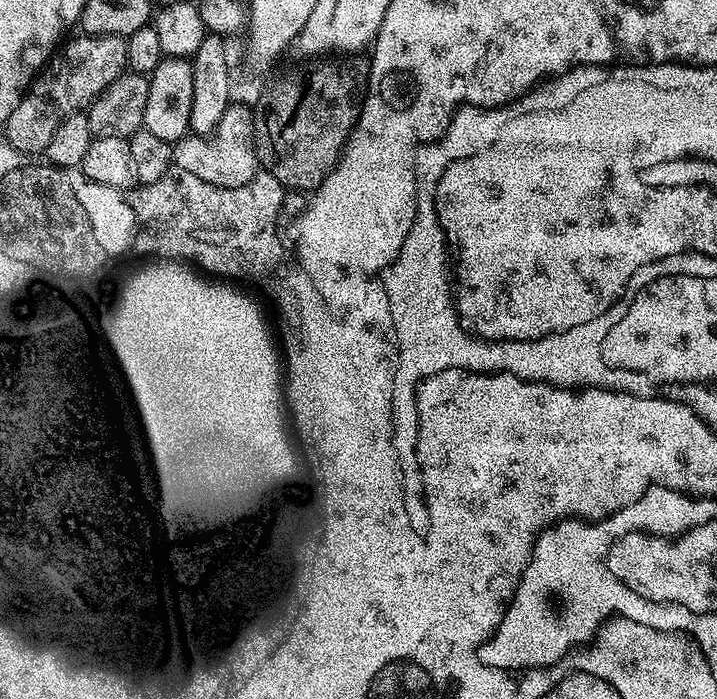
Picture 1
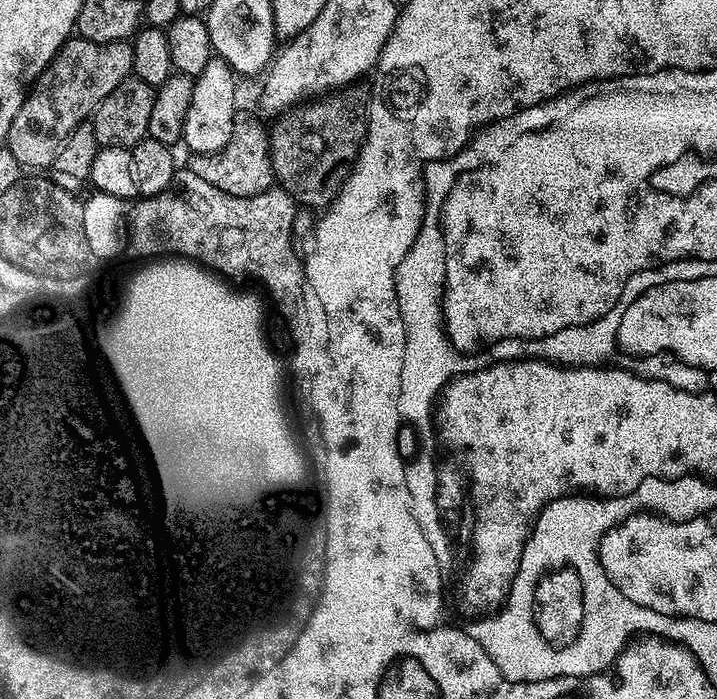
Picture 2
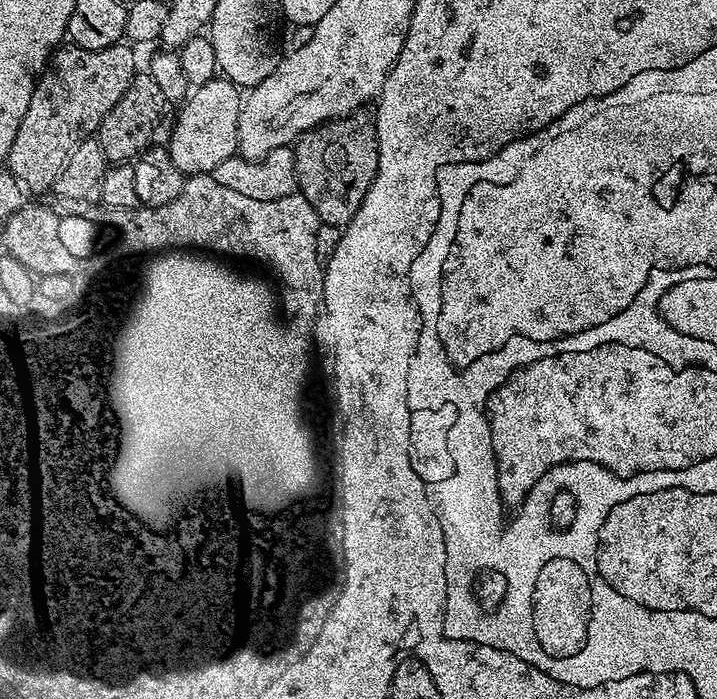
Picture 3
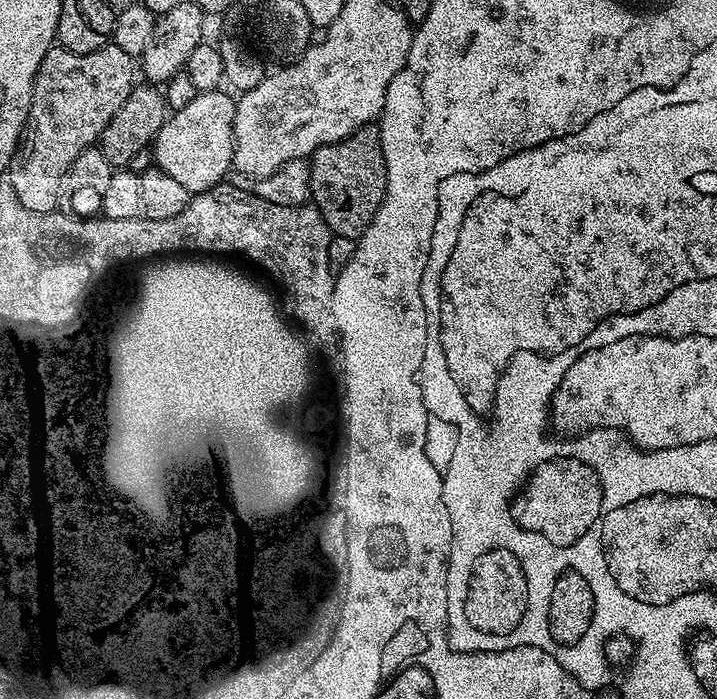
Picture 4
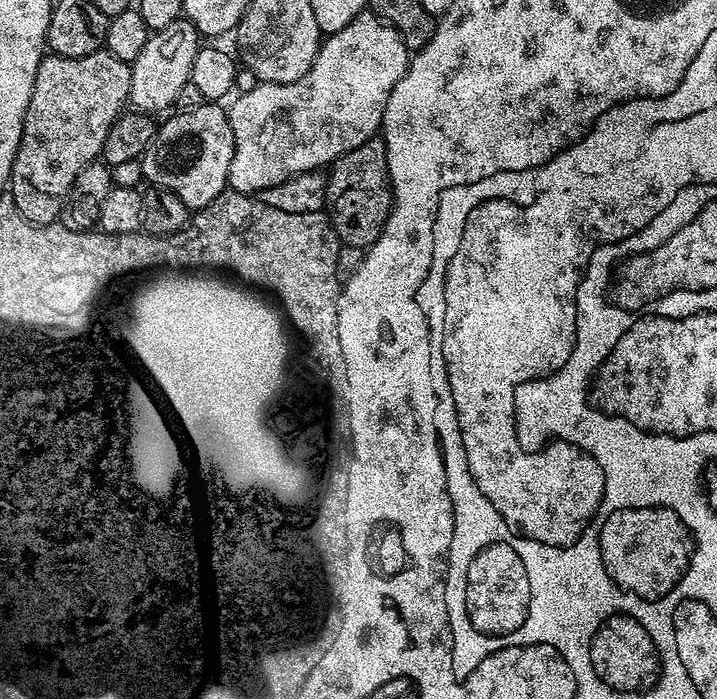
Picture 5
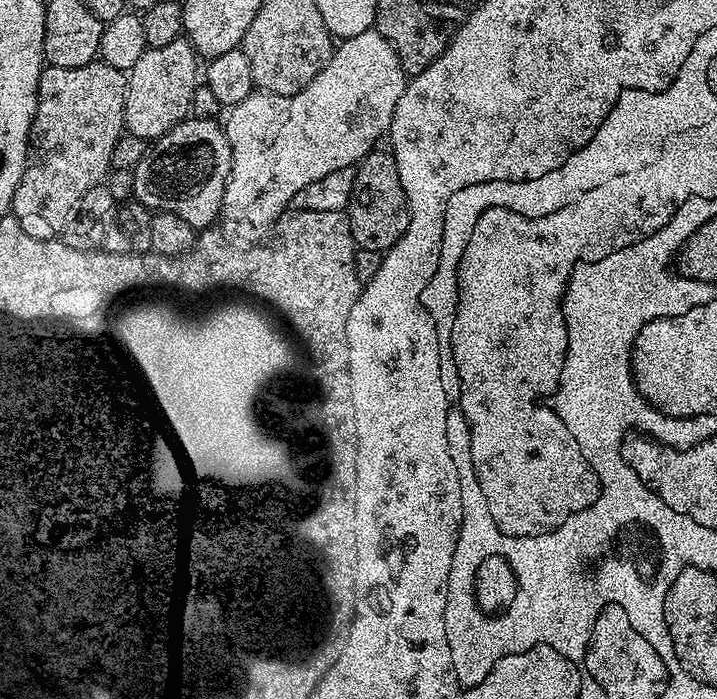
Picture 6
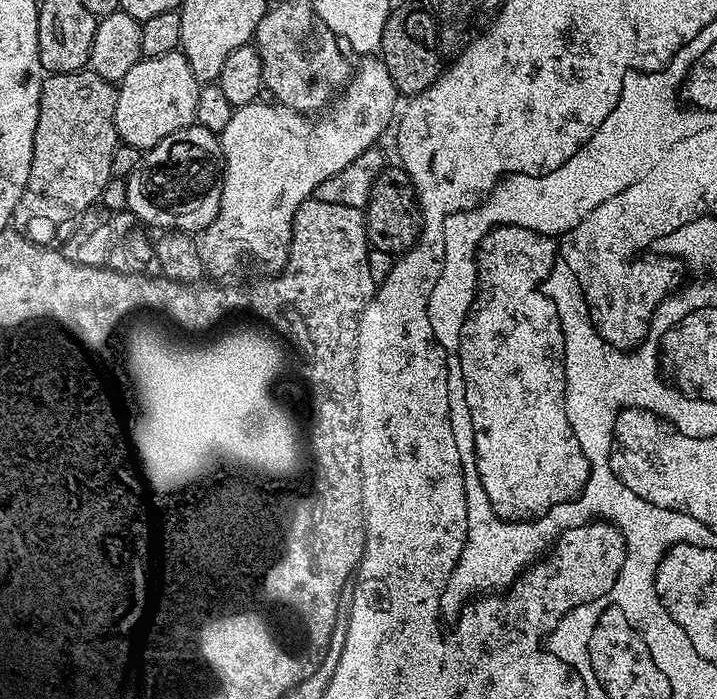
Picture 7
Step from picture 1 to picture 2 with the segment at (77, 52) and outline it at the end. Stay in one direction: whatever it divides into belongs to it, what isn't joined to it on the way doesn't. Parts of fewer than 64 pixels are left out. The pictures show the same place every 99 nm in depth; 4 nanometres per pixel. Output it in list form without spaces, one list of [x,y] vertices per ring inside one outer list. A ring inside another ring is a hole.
[[[69,38],[44,67],[40,77],[32,83],[18,114],[14,114],[6,151],[18,158],[21,169],[51,169],[54,158],[58,150],[62,150],[68,135],[79,124],[85,123],[95,113],[96,107],[120,83],[129,79],[131,72],[132,46],[128,40],[99,44]]]

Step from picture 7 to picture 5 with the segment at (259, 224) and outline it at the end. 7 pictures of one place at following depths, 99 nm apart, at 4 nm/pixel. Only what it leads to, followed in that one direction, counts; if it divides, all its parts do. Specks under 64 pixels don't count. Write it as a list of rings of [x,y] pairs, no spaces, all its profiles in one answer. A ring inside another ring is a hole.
[[[365,10],[356,15],[350,26],[342,26],[342,30],[331,33],[321,43],[314,66],[310,66],[298,82],[260,82],[249,93],[239,93],[231,101],[232,108],[227,109],[236,151],[228,171],[231,191],[249,194],[265,192],[292,176],[327,169],[335,164],[338,157],[373,139],[381,131],[390,90],[394,90],[394,86],[398,86],[398,78],[406,74],[409,59],[410,49],[404,45],[400,33],[375,12]]]

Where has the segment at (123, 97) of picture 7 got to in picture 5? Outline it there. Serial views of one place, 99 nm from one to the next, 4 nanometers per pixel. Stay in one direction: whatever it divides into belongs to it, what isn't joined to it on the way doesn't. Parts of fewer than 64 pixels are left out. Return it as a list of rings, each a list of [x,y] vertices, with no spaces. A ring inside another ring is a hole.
[[[187,18],[170,22],[166,30],[151,33],[142,46],[142,54],[131,61],[132,77],[130,78],[131,107],[145,114],[167,113],[171,104],[175,105],[182,94],[182,86],[190,83],[194,70],[194,54],[202,47],[200,31]]]

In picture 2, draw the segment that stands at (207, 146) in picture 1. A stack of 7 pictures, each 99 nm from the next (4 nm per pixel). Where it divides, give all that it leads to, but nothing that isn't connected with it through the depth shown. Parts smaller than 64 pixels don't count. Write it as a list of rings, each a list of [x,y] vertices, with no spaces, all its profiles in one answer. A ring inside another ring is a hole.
[[[240,114],[234,122],[234,130],[230,142],[222,150],[217,152],[202,152],[191,157],[190,170],[210,182],[218,190],[235,196],[253,196],[267,192],[274,184],[272,170],[272,146],[270,132],[267,127],[263,128],[255,115]]]

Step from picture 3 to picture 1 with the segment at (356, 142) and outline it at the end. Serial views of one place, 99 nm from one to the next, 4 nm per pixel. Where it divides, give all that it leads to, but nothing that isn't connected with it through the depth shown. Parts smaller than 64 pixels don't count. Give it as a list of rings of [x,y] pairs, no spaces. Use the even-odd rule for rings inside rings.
[[[344,58],[341,64],[320,62],[313,72],[305,74],[301,80],[288,80],[274,87],[264,96],[262,115],[256,121],[256,157],[263,171],[269,172],[285,189],[297,185],[299,192],[311,193],[327,179],[328,173],[340,161],[340,153],[348,145],[353,130],[364,109],[364,99],[368,97],[368,76],[372,72],[371,63],[364,58]]]

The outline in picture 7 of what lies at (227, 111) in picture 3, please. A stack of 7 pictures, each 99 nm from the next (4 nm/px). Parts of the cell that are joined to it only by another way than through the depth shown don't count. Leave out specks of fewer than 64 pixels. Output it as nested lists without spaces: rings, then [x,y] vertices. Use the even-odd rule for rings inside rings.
[[[193,122],[189,128],[162,138],[158,146],[143,153],[139,168],[127,181],[127,211],[134,213],[141,224],[152,230],[160,228],[156,230],[200,234],[218,214],[221,183],[219,135]]]

